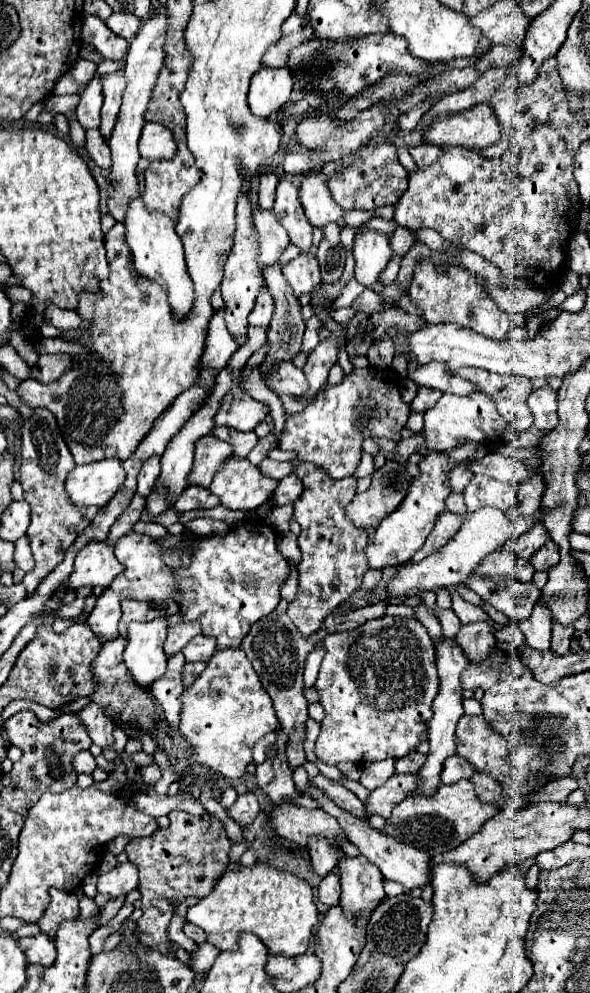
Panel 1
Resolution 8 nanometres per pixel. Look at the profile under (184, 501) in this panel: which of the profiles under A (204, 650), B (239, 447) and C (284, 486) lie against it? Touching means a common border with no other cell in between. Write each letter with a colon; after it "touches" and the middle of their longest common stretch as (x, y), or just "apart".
A: apart
B: apart
C: apart

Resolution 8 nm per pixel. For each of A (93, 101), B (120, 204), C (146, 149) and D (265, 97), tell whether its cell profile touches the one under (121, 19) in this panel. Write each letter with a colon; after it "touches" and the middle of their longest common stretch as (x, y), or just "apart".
A: apart
B: touches (137, 31)
C: apart
D: apart

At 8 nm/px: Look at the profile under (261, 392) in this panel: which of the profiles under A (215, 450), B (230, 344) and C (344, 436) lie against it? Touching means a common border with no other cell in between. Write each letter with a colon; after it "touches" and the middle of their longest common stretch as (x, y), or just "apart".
A: apart
B: apart
C: touches (283, 428)

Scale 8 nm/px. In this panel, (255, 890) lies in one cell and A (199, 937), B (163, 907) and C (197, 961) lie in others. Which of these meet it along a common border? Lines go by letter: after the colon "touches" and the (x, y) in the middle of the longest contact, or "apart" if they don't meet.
A: touches (201, 928)
B: touches (211, 889)
C: touches (214, 946)

